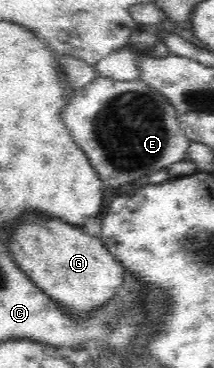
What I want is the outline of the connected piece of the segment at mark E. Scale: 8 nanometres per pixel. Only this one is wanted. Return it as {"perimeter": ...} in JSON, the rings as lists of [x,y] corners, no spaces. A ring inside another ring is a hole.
{"perimeter":[[[97,75],[87,87],[72,91],[62,118],[105,188],[115,188],[186,160],[191,143],[179,125],[176,109],[141,79],[115,81]]]}

